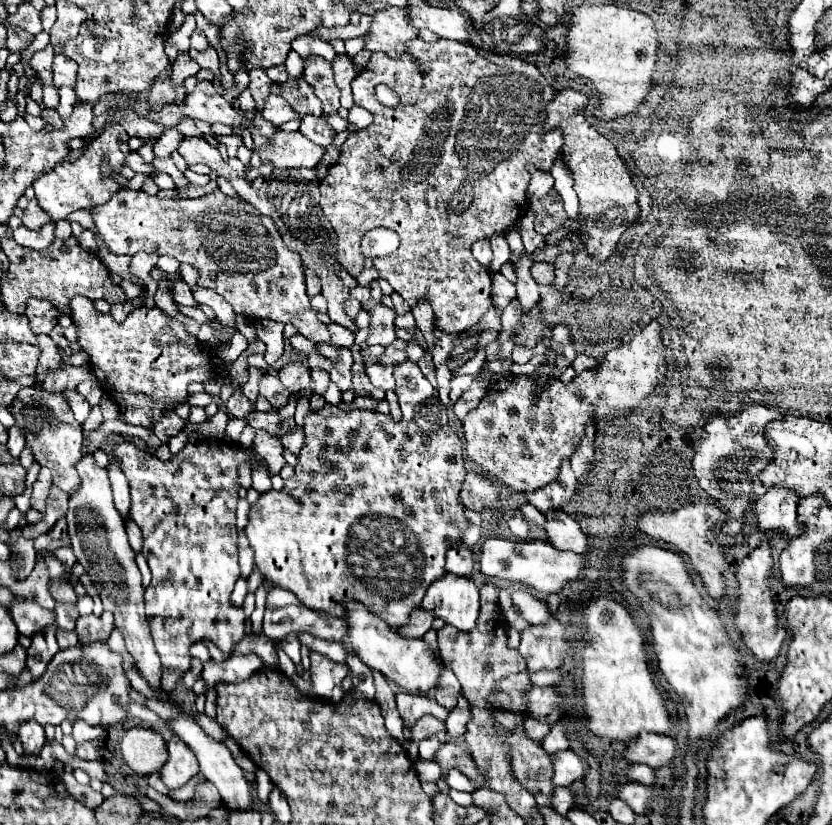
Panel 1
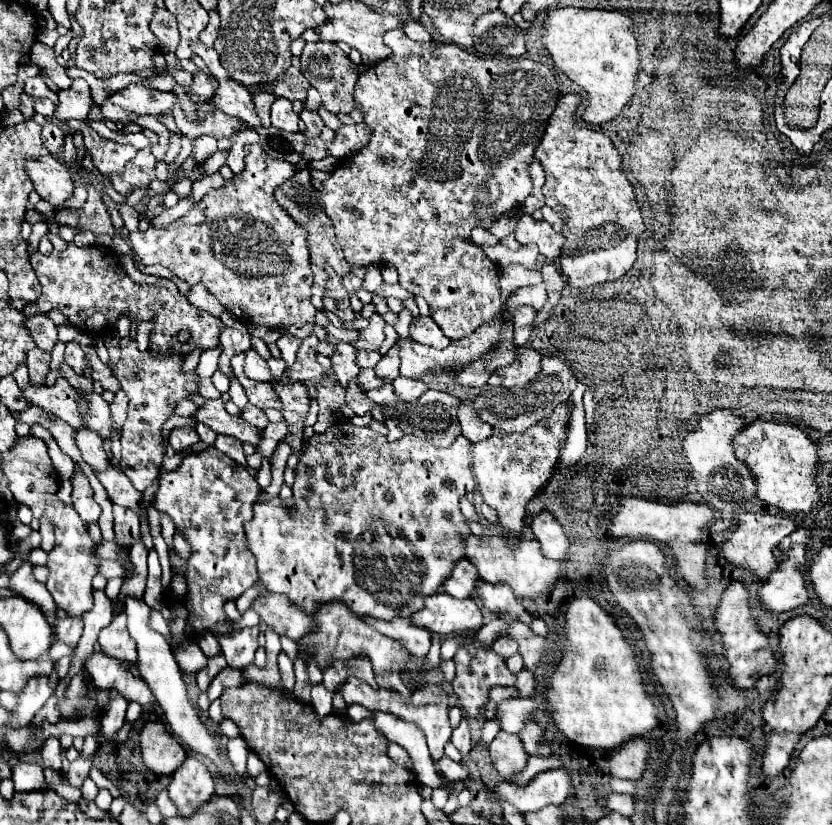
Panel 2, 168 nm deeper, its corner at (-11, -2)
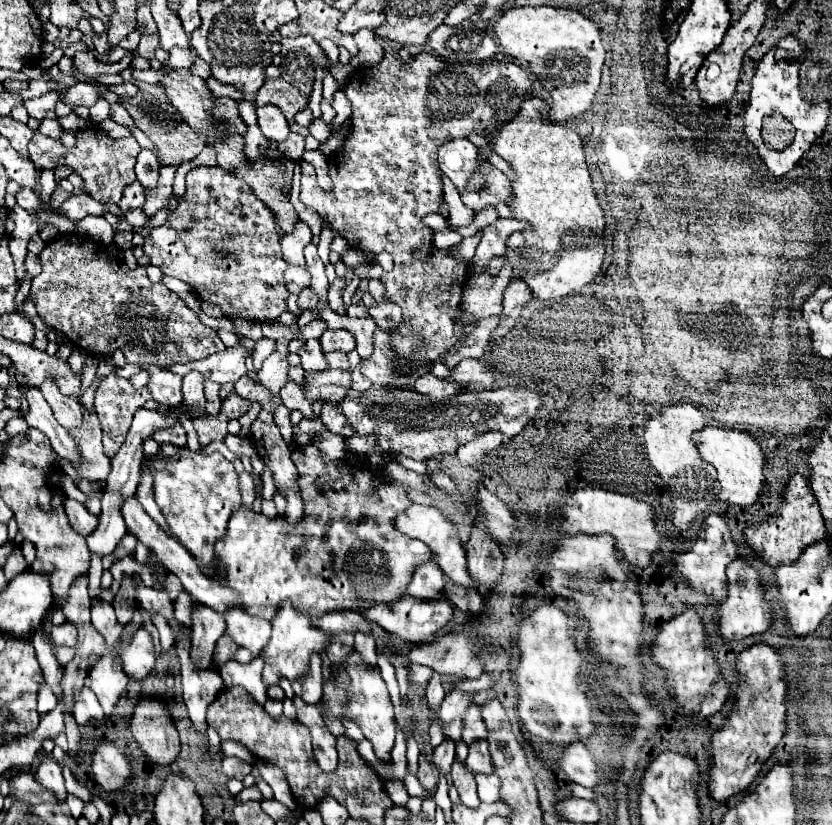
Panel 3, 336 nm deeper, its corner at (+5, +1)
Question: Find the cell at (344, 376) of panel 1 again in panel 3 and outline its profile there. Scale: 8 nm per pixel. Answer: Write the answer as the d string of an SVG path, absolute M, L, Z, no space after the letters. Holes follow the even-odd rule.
M308 340L308 344L298 350L298 354L300 354L300 358L302 358L302 368L304 368L306 372L326 370L326 368L328 368L324 350L322 350L322 346L320 346L318 340Z

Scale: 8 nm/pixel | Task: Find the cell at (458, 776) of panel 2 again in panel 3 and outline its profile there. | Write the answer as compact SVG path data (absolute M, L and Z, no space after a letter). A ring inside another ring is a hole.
M420 756L420 766L418 766L418 778L420 778L420 782L422 782L422 786L426 788L426 790L434 790L436 788L436 784L438 784L438 776L436 776L436 770L434 770L434 766L424 758L424 756Z

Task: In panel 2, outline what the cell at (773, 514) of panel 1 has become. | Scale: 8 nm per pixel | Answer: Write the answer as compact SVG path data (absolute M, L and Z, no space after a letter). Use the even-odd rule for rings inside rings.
M740 513L736 517L736 527L732 531L726 531L718 549L718 557L722 557L728 565L750 571L750 573L758 573L758 579L764 581L768 579L768 573L772 569L776 569L776 557L774 557L774 549L776 545L788 537L794 531L794 521L786 519L786 517L778 517L778 515L770 515L770 513Z

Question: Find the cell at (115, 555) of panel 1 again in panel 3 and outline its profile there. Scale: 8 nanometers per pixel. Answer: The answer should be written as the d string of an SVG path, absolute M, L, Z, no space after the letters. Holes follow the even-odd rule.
M46 380L40 386L40 392L46 398L46 402L50 404L52 412L56 414L56 420L60 422L60 426L64 426L64 430L72 432L72 430L76 430L76 426L80 426L80 422L82 422L82 404L80 404L78 398L60 394L58 386L52 380Z

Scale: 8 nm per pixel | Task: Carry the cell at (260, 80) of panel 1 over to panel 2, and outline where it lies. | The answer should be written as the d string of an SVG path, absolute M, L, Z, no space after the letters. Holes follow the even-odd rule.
M258 93L254 99L254 107L256 107L256 113L262 121L262 127L270 127L270 105L274 101L274 97L270 93Z

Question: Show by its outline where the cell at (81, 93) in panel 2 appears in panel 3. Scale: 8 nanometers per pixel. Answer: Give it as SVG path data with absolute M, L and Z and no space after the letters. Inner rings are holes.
M50 90L50 92L46 92L46 94L40 96L40 98L26 100L24 106L26 106L28 114L30 114L32 118L36 118L36 120L44 120L44 118L56 120L56 114L54 114L56 102L60 102L60 92Z

